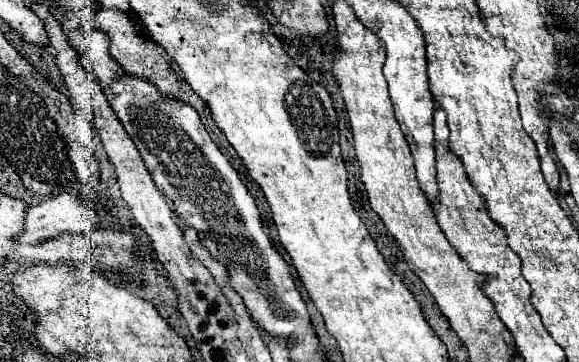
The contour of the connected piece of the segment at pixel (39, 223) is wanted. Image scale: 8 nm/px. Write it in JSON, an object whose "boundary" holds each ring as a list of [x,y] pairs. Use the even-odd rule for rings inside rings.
{"boundary":[[[61,193],[61,195],[55,195],[51,199],[45,199],[41,201],[39,205],[35,205],[33,209],[27,211],[25,215],[25,231],[17,237],[19,243],[27,243],[27,245],[37,245],[41,241],[35,241],[35,236],[53,236],[53,239],[61,233],[83,233],[83,231],[89,231],[89,229],[97,229],[97,215],[85,207],[79,199],[67,195],[67,193]]]}

